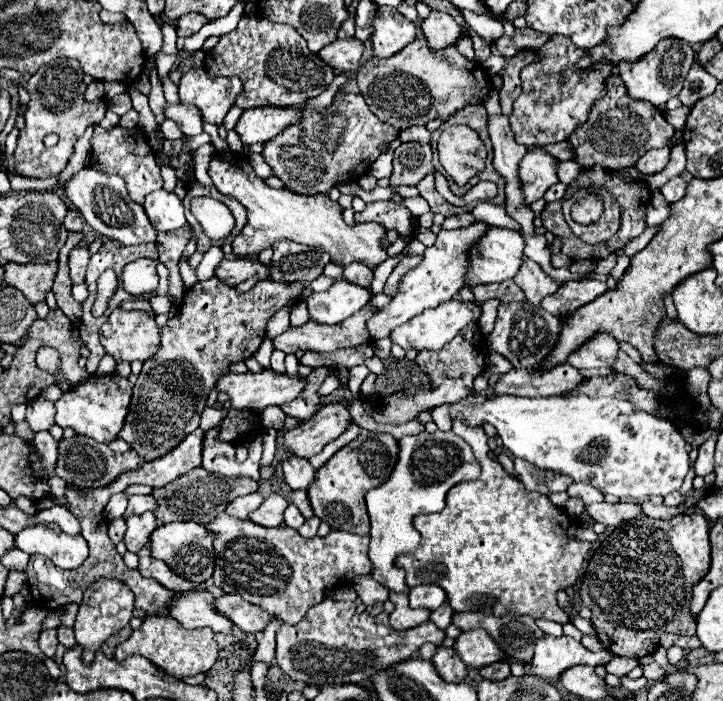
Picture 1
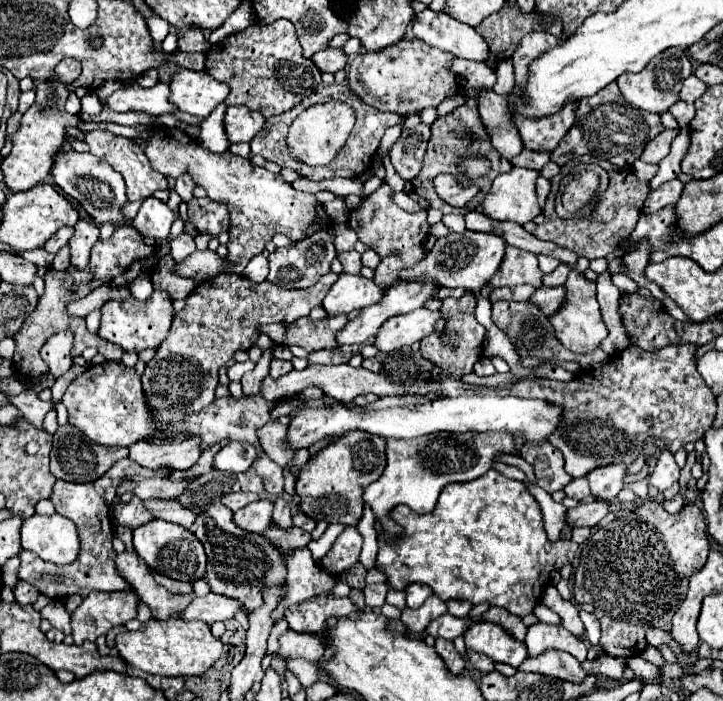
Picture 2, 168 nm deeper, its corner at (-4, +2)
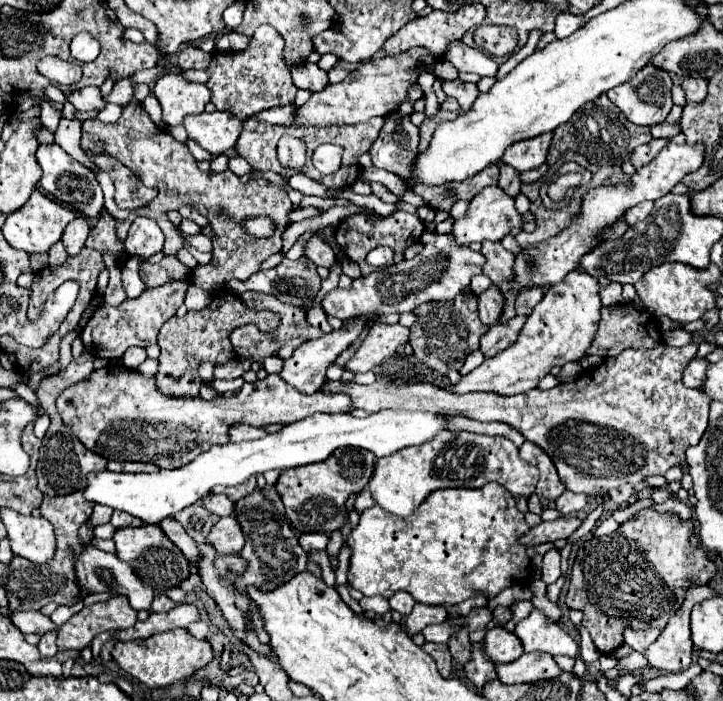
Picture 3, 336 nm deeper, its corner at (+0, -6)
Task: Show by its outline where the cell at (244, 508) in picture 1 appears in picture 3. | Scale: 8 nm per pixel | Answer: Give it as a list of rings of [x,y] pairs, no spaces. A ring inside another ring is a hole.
[[[208,494],[202,504],[216,516],[230,516],[234,512],[234,502],[228,500],[226,494]]]

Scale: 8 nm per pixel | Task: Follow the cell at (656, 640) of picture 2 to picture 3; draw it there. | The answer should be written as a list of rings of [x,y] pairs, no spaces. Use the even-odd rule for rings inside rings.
[[[648,628],[648,630],[626,630],[624,634],[624,640],[628,646],[632,646],[636,652],[644,652],[656,638],[658,638],[658,630],[654,628]]]

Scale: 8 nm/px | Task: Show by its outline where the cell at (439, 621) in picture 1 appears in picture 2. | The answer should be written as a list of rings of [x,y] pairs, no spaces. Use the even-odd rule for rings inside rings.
[[[448,600],[446,606],[448,606],[448,612],[458,616],[458,618],[466,618],[468,612],[472,610],[472,604],[466,600]]]

